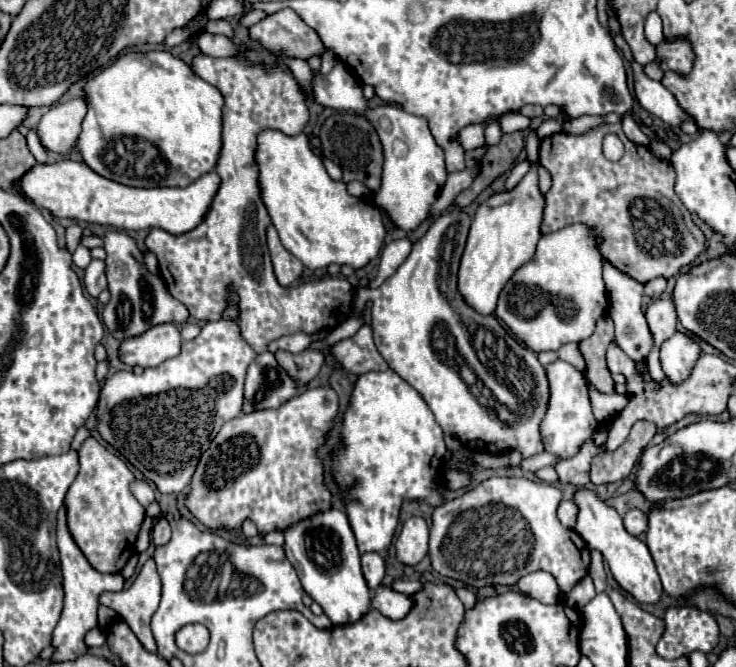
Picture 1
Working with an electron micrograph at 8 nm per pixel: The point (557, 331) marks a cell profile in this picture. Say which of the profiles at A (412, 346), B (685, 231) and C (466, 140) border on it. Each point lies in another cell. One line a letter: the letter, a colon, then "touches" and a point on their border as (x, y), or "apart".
A: touches (513, 335)
B: touches (588, 226)
C: apart

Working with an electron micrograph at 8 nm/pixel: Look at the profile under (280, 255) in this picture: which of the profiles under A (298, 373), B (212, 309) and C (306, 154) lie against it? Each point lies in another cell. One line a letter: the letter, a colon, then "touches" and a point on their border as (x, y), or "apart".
A: apart
B: touches (271, 260)
C: touches (284, 246)

